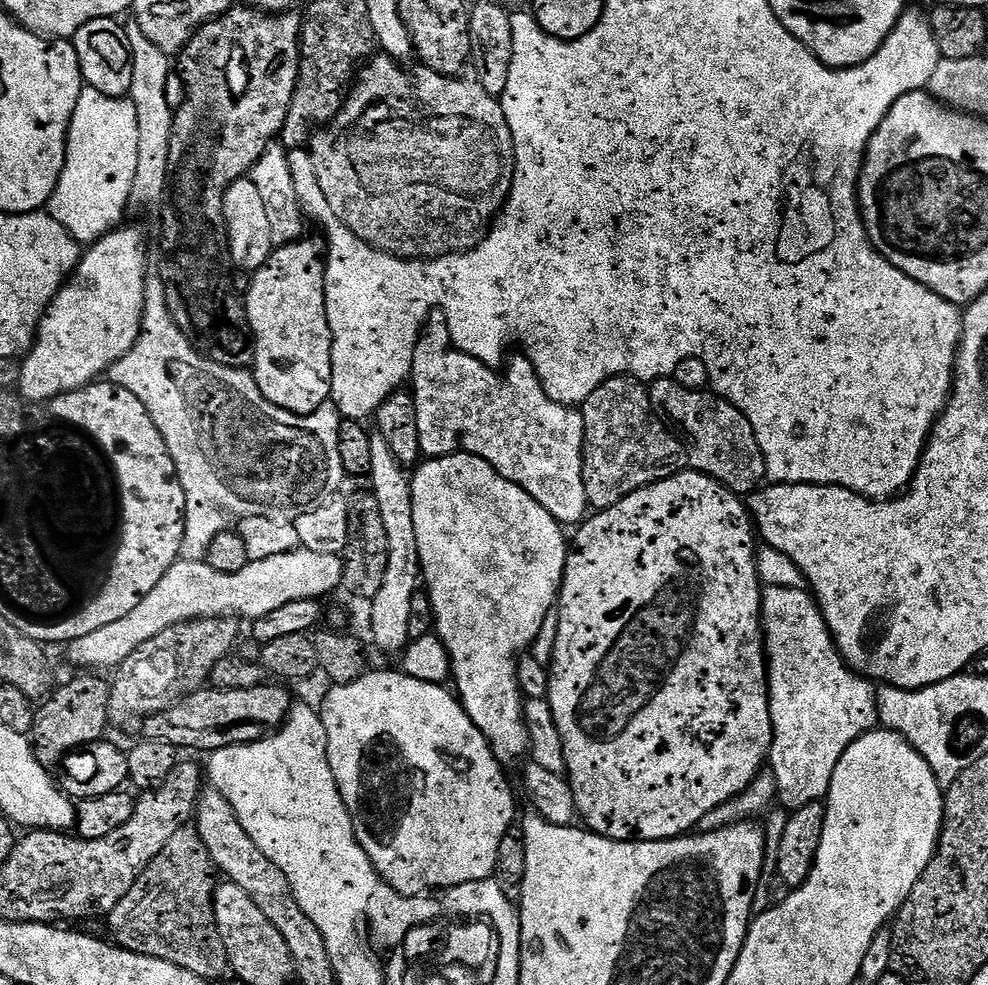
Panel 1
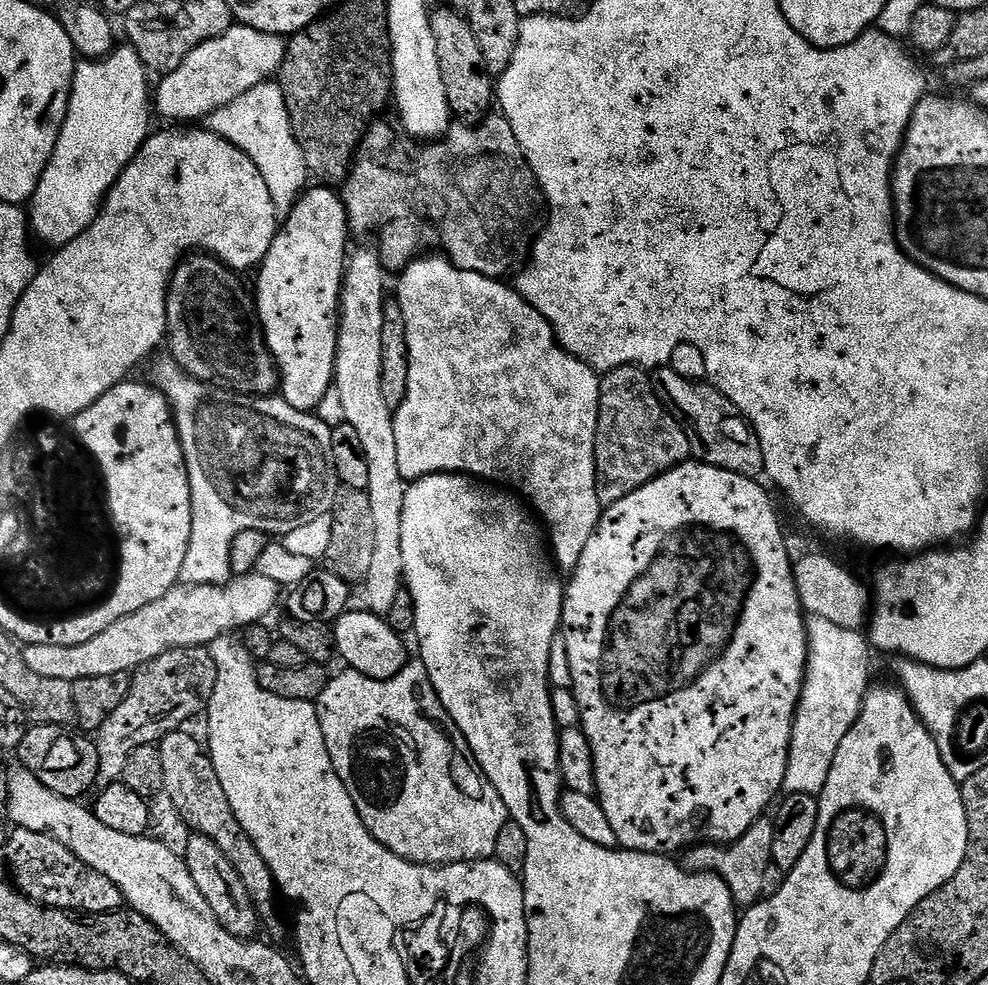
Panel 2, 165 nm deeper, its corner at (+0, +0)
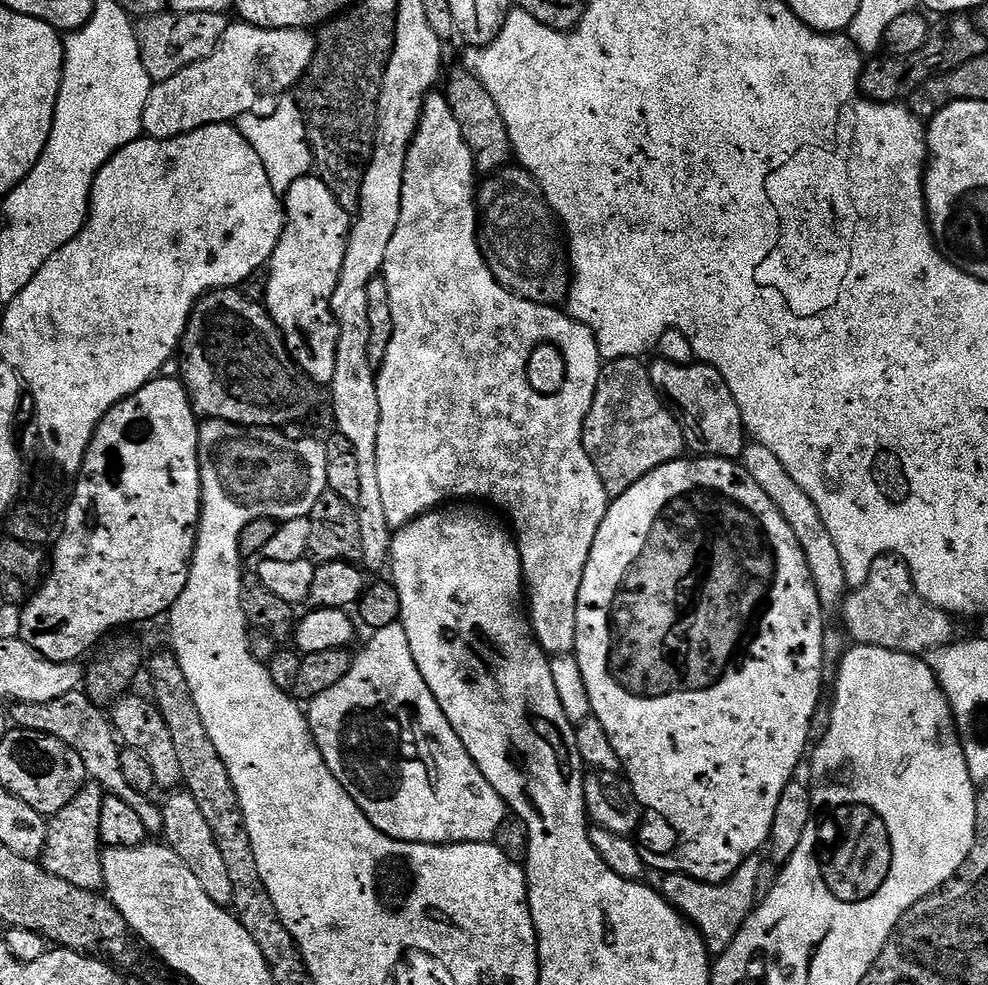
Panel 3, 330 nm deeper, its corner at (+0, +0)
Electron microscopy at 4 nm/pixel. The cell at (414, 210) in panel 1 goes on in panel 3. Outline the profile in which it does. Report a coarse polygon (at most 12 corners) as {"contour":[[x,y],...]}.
{"contour":[[505,166],[476,193],[496,281],[567,301],[566,240],[538,182]]}

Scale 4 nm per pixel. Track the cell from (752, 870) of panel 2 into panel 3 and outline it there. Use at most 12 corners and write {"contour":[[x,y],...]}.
{"contour":[[759,855],[720,884],[670,872],[658,891],[721,956],[758,903]]}

